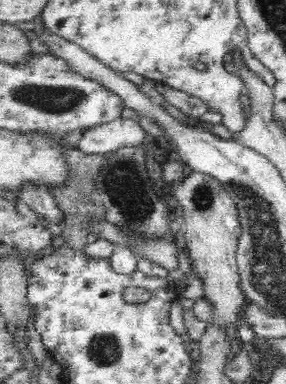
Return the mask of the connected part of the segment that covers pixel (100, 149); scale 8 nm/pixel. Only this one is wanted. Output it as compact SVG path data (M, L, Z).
M119 117L83 131L77 143L87 154L105 154L127 146L139 146L143 140L144 128L135 119Z

